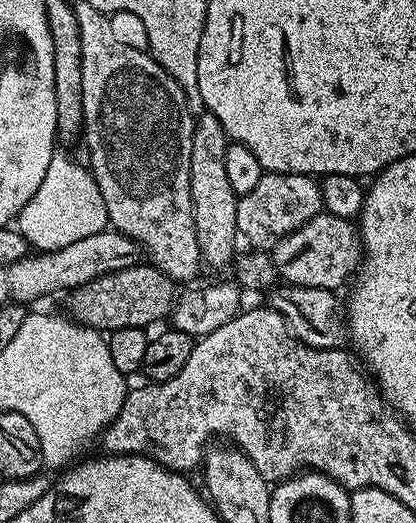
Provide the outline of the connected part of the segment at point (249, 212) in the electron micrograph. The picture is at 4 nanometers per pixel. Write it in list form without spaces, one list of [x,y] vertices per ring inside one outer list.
[[[262,172],[259,183],[247,195],[237,198],[237,232],[250,241],[254,250],[272,250],[281,237],[303,227],[303,223],[322,212],[321,187],[303,173]]]

